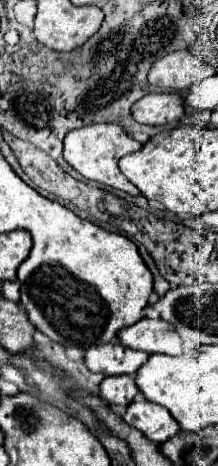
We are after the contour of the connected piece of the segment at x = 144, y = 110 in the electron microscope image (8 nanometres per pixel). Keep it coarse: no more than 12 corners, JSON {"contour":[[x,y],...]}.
{"contour":[[149,93],[131,107],[143,125],[177,123],[183,99]]}

